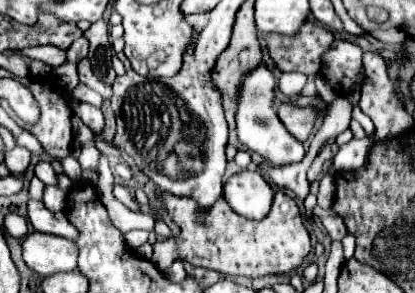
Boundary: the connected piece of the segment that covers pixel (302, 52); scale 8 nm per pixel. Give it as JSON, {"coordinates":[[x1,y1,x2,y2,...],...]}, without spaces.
{"coordinates":[[303,22,299,34,265,34,269,56,281,72,319,72,321,56,333,42,333,32,317,22]]}

